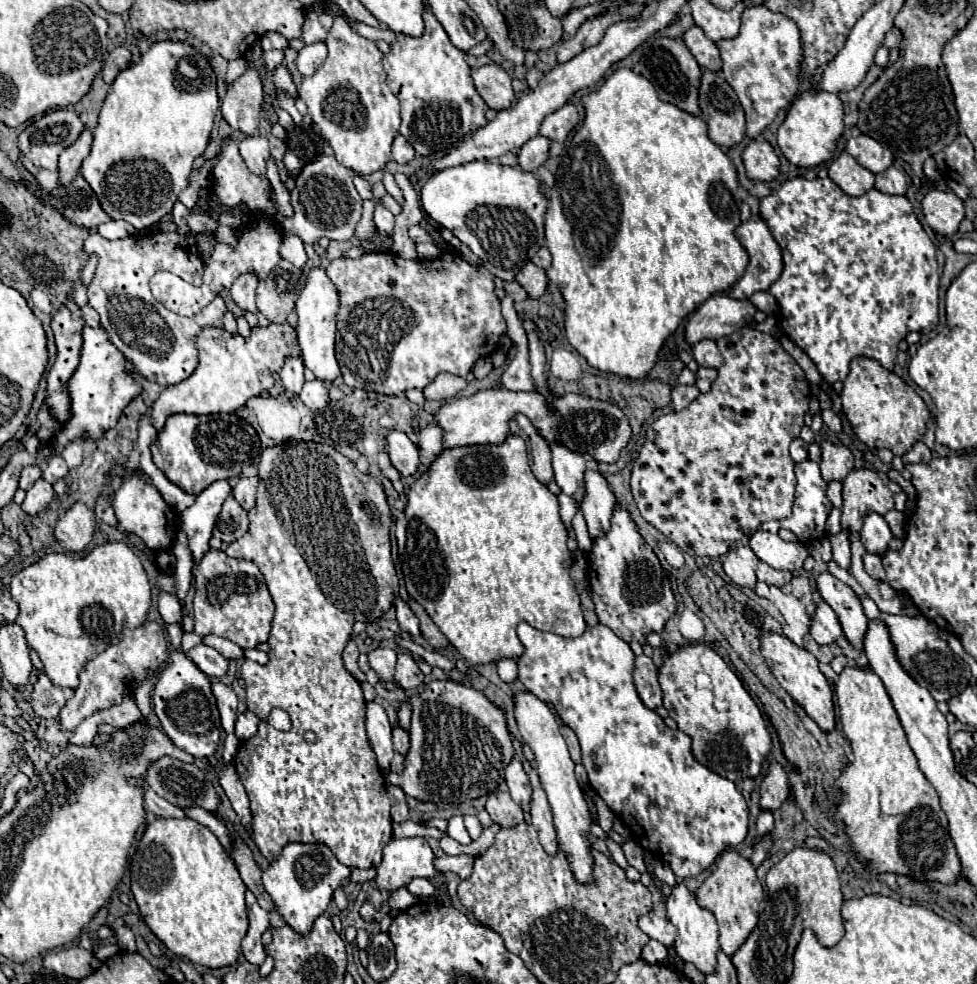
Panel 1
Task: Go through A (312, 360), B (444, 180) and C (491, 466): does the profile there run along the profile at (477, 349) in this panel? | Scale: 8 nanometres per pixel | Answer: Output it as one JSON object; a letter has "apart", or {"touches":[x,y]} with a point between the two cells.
{"A":{"touches":[335,318]},"B":{"touches":[488,270]},"C":"apart"}

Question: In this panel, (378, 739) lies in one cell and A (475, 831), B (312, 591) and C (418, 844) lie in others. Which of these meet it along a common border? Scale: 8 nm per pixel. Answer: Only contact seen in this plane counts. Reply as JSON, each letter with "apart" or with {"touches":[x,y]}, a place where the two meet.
{"A":"apart","B":{"touches":[369,743]},"C":"apart"}

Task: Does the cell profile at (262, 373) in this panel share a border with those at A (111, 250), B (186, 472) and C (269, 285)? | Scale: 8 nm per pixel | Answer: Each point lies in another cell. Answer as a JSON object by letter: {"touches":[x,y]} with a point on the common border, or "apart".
{"A":{"touches":[197,355]},"B":{"touches":[195,415]},"C":{"touches":[280,323]}}

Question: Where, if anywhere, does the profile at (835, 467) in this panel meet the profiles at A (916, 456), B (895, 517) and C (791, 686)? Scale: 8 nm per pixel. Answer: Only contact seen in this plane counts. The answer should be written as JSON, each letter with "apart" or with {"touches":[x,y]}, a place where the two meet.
{"A":"apart","B":"apart","C":"apart"}

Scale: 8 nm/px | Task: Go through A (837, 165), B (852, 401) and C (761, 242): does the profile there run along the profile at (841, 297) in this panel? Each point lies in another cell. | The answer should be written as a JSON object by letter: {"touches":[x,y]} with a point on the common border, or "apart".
{"A":{"touches":[844,191]},"B":{"touches":[868,357]},"C":{"touches":[778,245]}}

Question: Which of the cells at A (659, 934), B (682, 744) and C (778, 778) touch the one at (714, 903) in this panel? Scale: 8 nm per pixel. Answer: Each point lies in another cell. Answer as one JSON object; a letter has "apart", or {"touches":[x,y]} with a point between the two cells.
{"A":"apart","B":{"touches":[720,854]},"C":"apart"}

